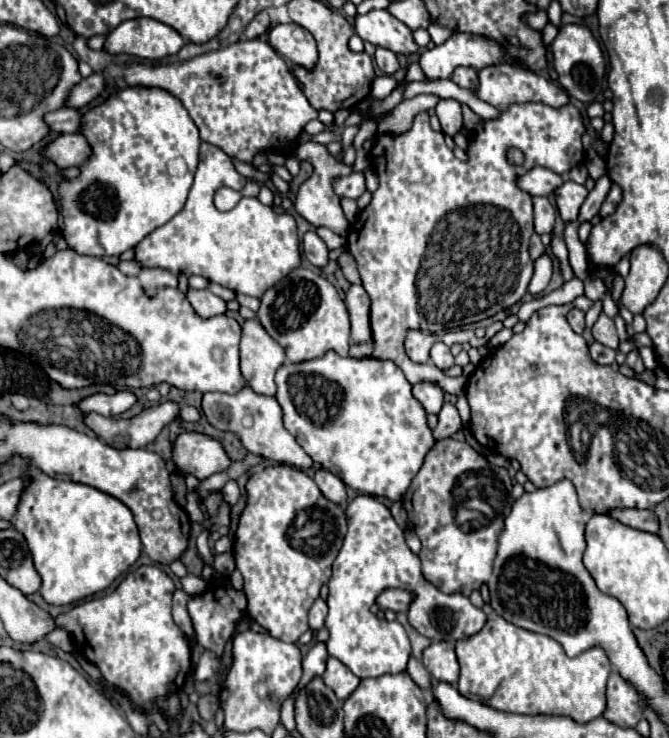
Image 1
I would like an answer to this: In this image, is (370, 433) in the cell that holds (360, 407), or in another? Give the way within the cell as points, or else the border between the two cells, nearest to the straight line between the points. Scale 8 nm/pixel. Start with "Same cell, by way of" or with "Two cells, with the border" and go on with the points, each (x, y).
Same cell, by way of (360, 421)

